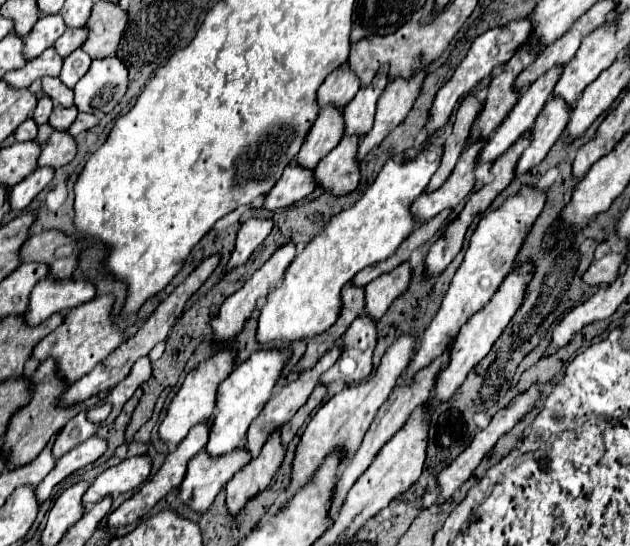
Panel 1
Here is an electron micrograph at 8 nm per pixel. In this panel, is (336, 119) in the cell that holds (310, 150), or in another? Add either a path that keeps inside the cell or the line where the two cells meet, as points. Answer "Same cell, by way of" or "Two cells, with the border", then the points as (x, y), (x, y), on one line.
Same cell, by way of (311, 145)

